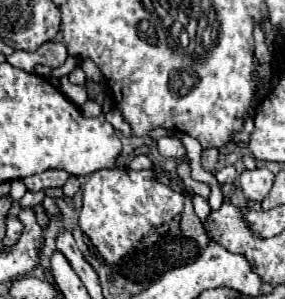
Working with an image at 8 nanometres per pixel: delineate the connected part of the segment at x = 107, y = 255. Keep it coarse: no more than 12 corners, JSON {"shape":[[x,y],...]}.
{"shape":[[103,168],[79,226],[111,274],[159,244],[185,196],[153,170]]}

